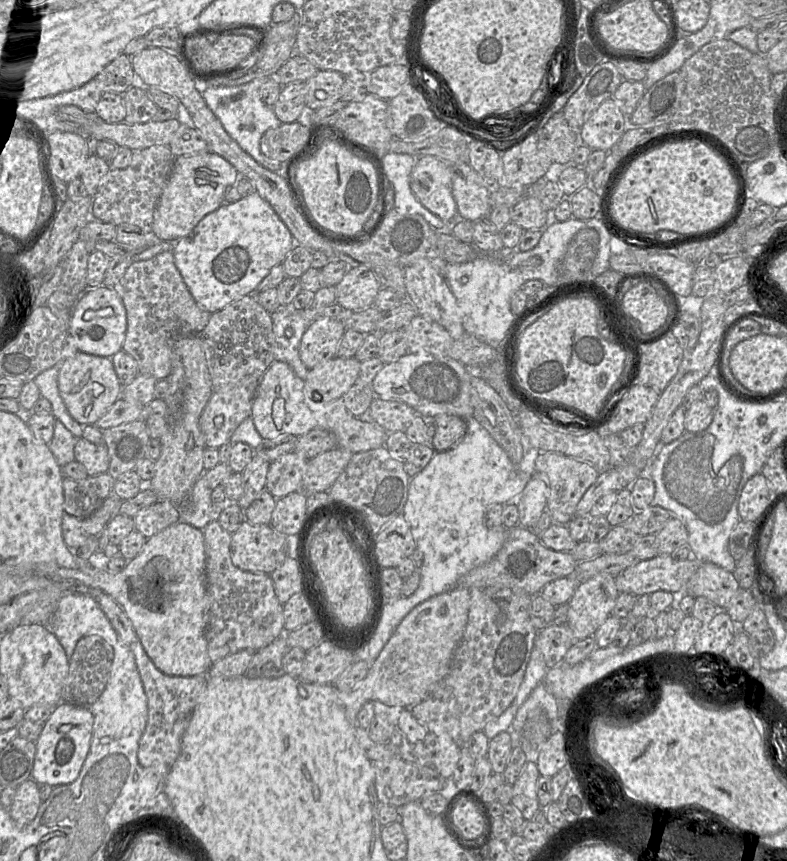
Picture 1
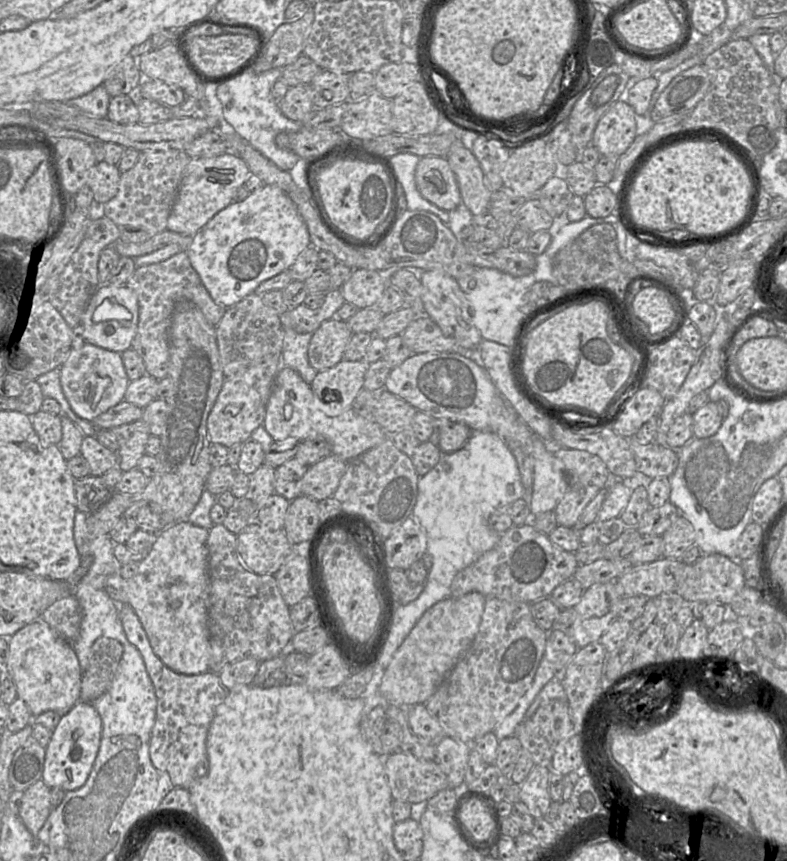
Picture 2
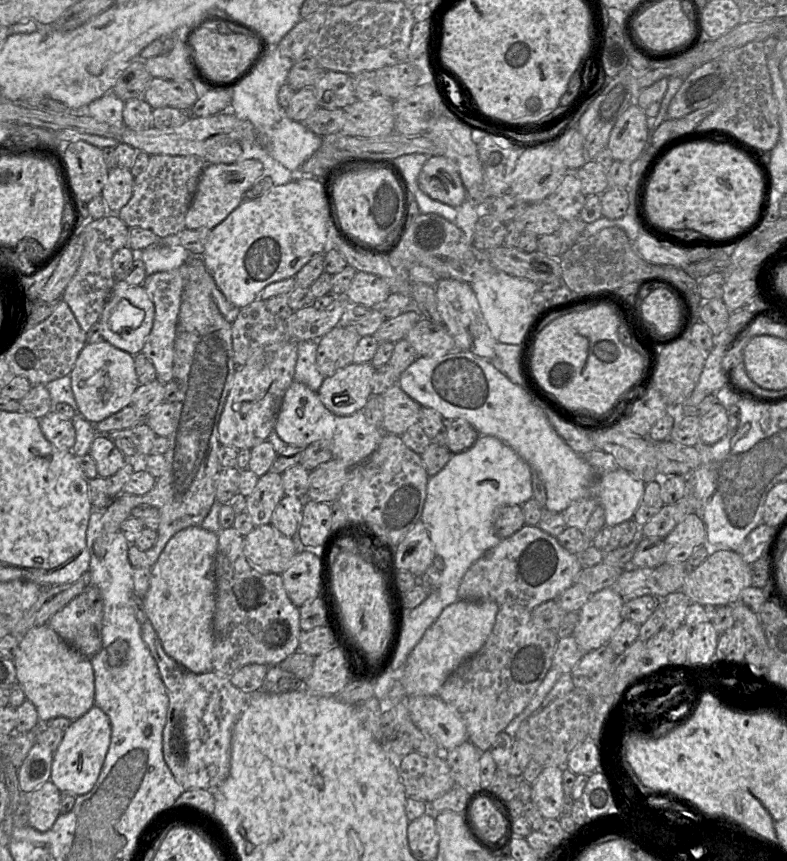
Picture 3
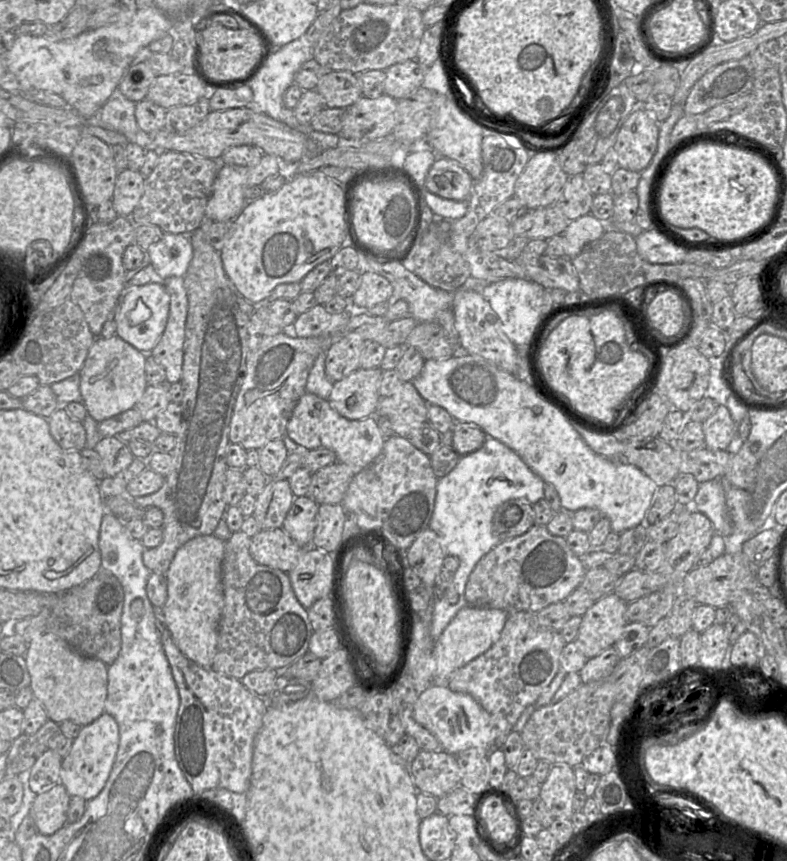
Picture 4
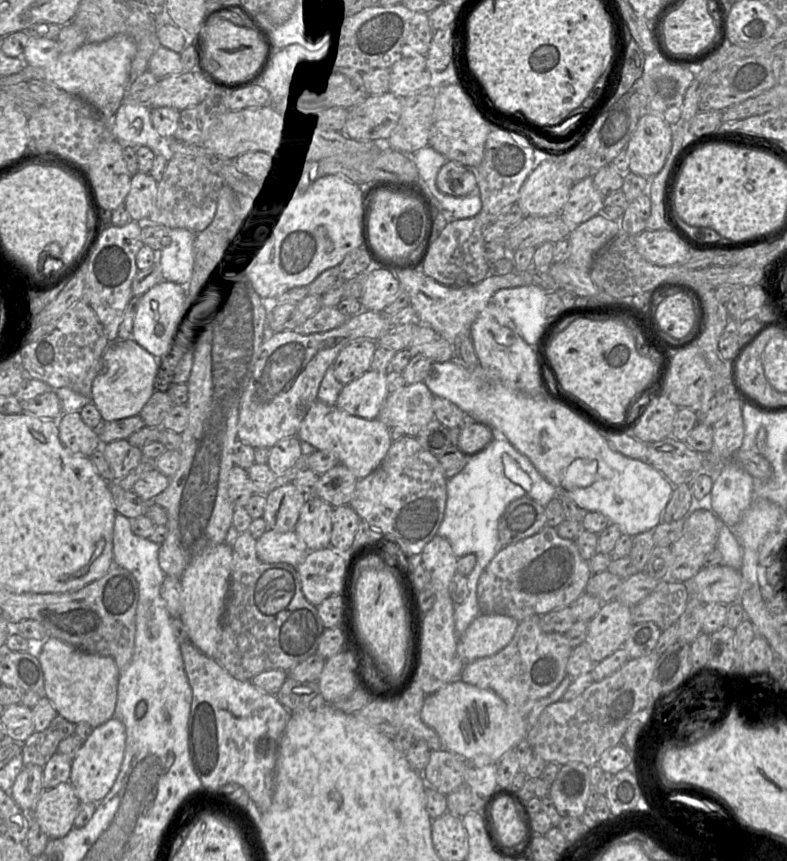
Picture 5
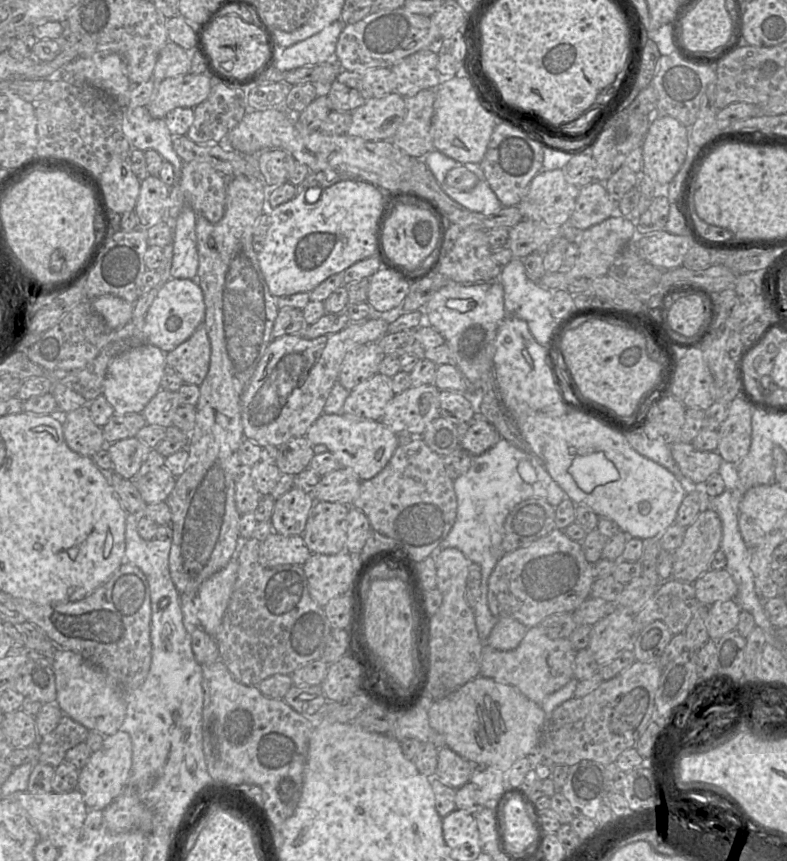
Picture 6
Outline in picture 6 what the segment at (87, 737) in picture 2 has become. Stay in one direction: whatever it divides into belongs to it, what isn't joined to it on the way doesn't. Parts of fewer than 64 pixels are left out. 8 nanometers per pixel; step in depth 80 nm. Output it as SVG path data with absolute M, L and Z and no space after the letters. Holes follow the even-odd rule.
M119 730L106 736L102 747L93 752L87 764L79 771L77 790L81 792L88 809L105 810L128 785L132 768L132 741L130 735Z

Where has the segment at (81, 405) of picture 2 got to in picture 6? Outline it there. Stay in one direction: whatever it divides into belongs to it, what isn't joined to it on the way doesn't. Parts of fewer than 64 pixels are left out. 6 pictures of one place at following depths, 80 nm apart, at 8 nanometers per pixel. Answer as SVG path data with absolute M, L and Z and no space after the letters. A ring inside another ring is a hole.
M149 344L126 350L113 358L107 369L102 396L112 406L114 415L142 413L161 390L160 383L166 367L166 353Z

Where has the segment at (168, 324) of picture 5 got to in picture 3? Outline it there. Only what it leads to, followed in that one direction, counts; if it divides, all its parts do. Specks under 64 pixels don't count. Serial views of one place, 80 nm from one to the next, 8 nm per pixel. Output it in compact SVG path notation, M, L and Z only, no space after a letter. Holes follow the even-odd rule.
M116 282L98 320L98 330L102 340L131 355L141 353L145 341L151 332L155 307L142 285L129 286Z

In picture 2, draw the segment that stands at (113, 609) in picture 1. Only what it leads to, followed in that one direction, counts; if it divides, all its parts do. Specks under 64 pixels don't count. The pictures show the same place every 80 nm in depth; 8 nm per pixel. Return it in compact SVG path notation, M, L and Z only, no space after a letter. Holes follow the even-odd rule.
M120 605L121 620L127 640L140 652L157 698L149 755L155 768L166 773L175 787L188 788L208 770L206 740L217 707L229 694L215 672L185 675L168 668L154 653L148 636L134 611Z

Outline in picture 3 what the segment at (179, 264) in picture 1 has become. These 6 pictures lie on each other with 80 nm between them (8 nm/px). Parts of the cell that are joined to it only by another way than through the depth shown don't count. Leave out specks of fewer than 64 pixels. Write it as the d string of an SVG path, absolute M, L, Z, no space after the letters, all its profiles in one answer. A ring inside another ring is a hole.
M297 176L288 183L274 185L255 199L242 201L225 220L210 230L200 257L217 287L232 305L237 308L249 305L259 298L267 285L294 277L312 258L334 249L340 240L343 242L336 227L333 183L322 178Z

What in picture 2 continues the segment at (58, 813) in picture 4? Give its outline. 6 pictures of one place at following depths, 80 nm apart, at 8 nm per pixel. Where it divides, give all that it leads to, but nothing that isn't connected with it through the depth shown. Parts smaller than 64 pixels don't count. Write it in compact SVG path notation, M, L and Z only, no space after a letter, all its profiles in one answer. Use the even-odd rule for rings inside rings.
M42 779L23 792L18 816L31 833L39 832L51 811L51 788Z

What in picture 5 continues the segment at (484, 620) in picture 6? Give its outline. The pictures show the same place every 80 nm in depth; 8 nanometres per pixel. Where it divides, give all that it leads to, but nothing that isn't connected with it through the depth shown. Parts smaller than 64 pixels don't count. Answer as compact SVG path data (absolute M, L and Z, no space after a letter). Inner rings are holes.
M497 434L497 441L484 453L469 459L463 470L447 481L447 500L443 521L438 530L438 536L446 539L456 554L462 557L468 554L476 556L476 564L471 573L467 575L469 595L461 605L455 607L455 628L458 634L462 634L472 621L481 614L476 589L479 577L486 566L502 548L499 539L498 524L507 506L514 500L528 497L539 504L546 506L551 500L557 498L556 488L545 479L533 463L520 453L502 434Z

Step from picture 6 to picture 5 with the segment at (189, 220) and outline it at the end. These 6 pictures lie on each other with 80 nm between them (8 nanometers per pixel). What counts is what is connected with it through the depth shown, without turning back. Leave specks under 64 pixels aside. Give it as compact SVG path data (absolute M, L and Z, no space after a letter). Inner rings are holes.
M182 228L171 229L169 243L160 250L160 268L163 280L186 285L194 267L194 233Z

